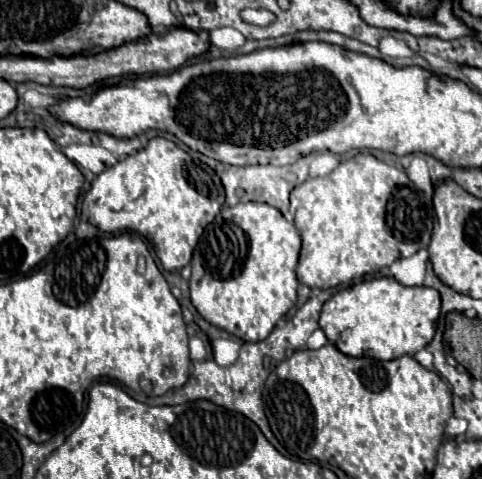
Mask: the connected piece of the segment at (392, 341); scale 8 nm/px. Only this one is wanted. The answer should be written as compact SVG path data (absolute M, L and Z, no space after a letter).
M392 277L368 279L338 291L324 303L320 327L328 341L350 357L396 359L424 349L440 317L440 293L430 287L406 287Z

